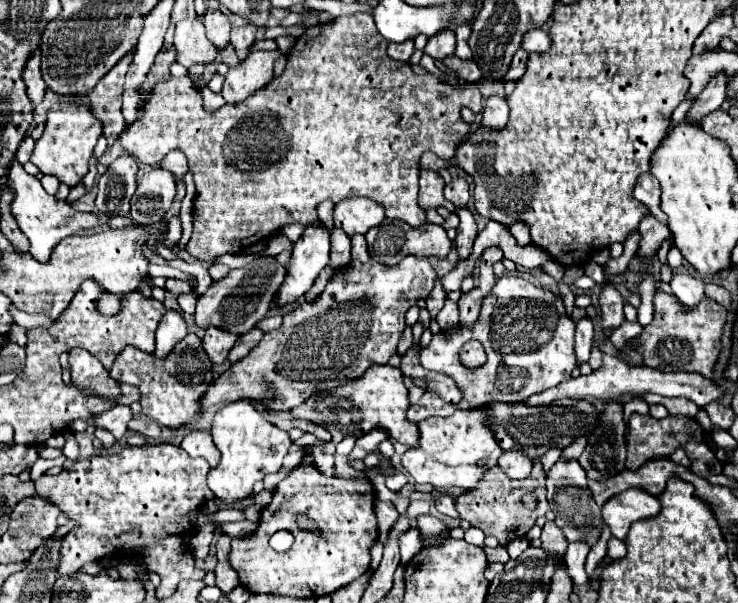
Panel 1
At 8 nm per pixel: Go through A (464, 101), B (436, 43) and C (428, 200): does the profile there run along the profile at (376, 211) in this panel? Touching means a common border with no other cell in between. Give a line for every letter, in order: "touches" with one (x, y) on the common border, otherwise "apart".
A: touches (367, 198)
B: apart
C: apart

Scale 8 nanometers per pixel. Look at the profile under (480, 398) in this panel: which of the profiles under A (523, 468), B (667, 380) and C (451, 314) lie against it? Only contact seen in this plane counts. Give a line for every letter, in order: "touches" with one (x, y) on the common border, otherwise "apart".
A: apart
B: touches (549, 388)
C: touches (451, 328)

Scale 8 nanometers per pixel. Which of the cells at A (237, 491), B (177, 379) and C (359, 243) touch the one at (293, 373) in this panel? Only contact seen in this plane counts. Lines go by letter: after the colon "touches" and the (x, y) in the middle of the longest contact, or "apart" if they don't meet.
A: touches (236, 400)
B: touches (203, 394)
C: touches (360, 260)

